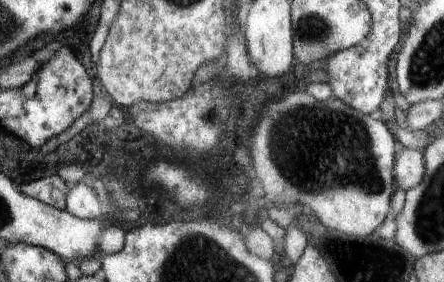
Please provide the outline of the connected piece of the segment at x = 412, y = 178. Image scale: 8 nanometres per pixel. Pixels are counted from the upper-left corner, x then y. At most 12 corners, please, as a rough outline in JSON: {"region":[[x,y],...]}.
{"region":[[402,147],[394,163],[397,188],[421,181],[421,151]]}

